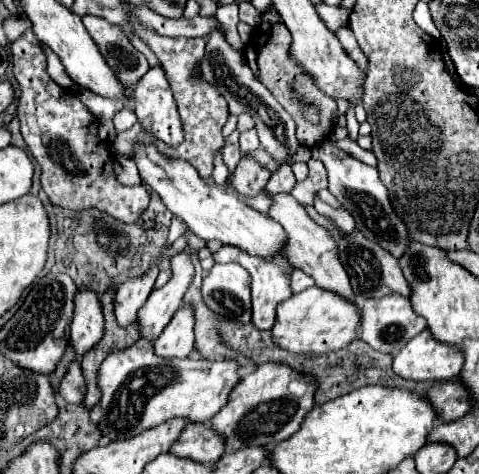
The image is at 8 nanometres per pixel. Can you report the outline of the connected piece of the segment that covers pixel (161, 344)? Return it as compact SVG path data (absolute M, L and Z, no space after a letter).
M183 304L167 324L165 332L161 332L161 336L155 340L155 354L165 358L189 356L189 352L193 350L193 326L193 304Z

